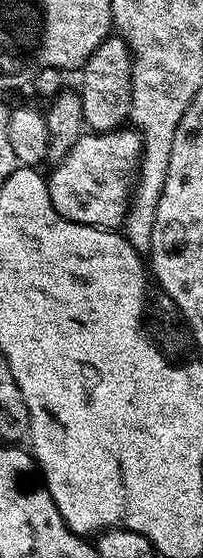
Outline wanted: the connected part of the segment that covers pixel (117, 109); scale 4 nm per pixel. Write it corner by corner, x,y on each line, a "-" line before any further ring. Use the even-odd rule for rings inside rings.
113,33
91,53
85,66
80,68
81,87
79,94
83,101
83,117
90,132
116,131
126,126
131,109
131,73
133,58
129,47
120,35

